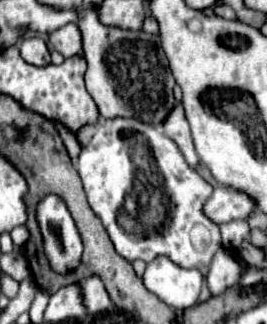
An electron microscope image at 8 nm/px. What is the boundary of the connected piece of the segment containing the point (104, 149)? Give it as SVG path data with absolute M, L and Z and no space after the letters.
M126 117L100 119L96 123L96 133L92 141L82 149L78 157L78 173L82 177L90 207L102 221L116 251L124 259L128 261L142 259L148 263L156 255L168 255L170 259L178 259L180 267L206 269L214 253L222 247L220 227L214 221L210 221L202 211L204 203L214 191L212 185L206 179L202 179L196 173L196 169L192 169L186 163L178 145L170 137L166 137L162 129L138 119L126 119Z

